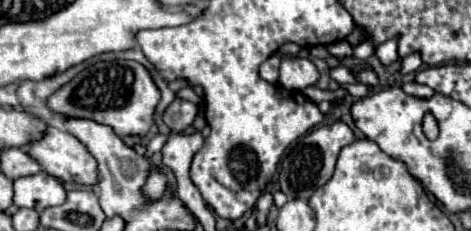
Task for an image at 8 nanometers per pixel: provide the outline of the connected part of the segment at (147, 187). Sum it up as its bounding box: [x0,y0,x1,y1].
[142,168,168,200]

